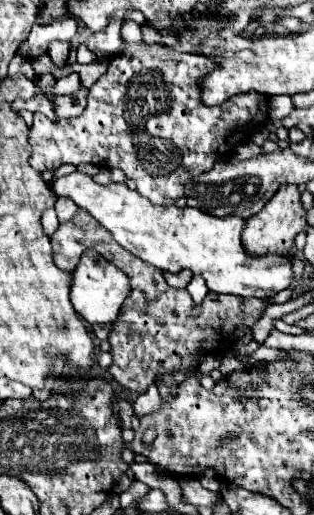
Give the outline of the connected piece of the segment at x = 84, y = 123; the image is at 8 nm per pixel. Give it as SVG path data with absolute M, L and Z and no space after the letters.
M134 21L122 23L122 39L126 41L126 51L110 61L108 71L90 87L88 107L80 117L48 121L42 113L34 115L34 125L30 127L30 165L38 173L58 169L64 163L80 165L94 163L102 169L118 167L128 179L136 183L136 191L148 197L152 203L172 205L178 197L184 197L184 185L206 173L216 163L218 155L230 155L236 145L246 141L254 125L266 119L268 101L260 93L236 95L222 106L202 105L198 93L198 81L214 67L202 55L178 53L164 45L146 45L142 41L140 27Z

